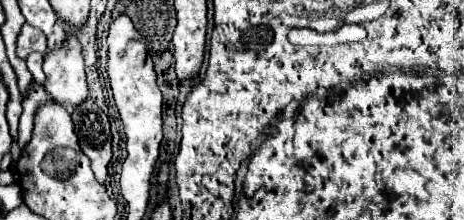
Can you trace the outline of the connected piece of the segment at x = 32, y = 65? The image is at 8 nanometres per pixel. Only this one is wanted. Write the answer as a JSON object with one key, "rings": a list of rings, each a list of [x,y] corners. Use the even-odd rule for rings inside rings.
{"rings":[[[31,53],[25,63],[27,63],[27,69],[33,75],[35,83],[43,85],[45,83],[45,75],[43,75],[43,69],[41,69],[41,65],[43,65],[43,53]]]}

